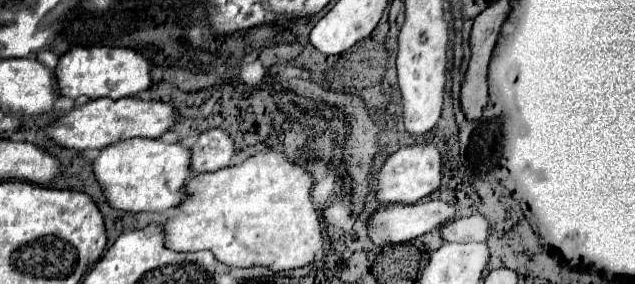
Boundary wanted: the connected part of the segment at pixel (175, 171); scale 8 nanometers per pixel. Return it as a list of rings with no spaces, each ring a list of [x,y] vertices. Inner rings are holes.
[[[135,137],[131,141],[105,147],[93,161],[93,171],[111,207],[131,213],[167,211],[179,207],[189,195],[185,185],[193,179],[191,149],[181,143]]]

